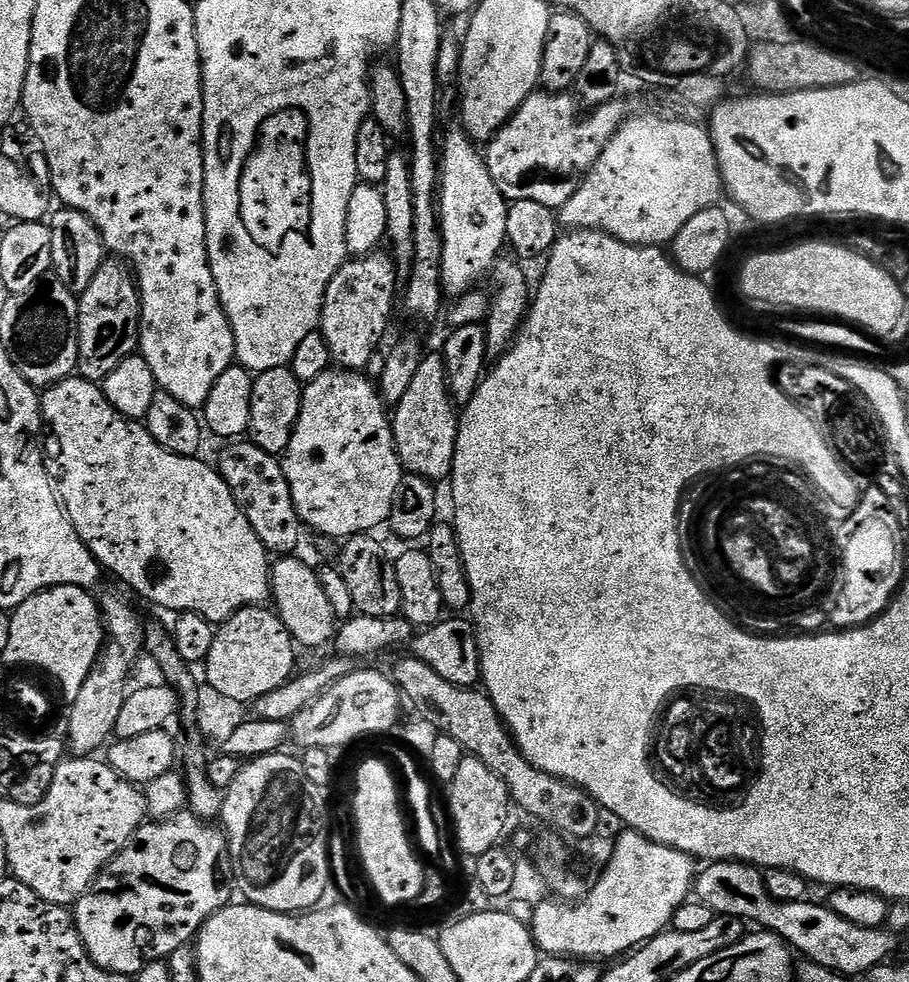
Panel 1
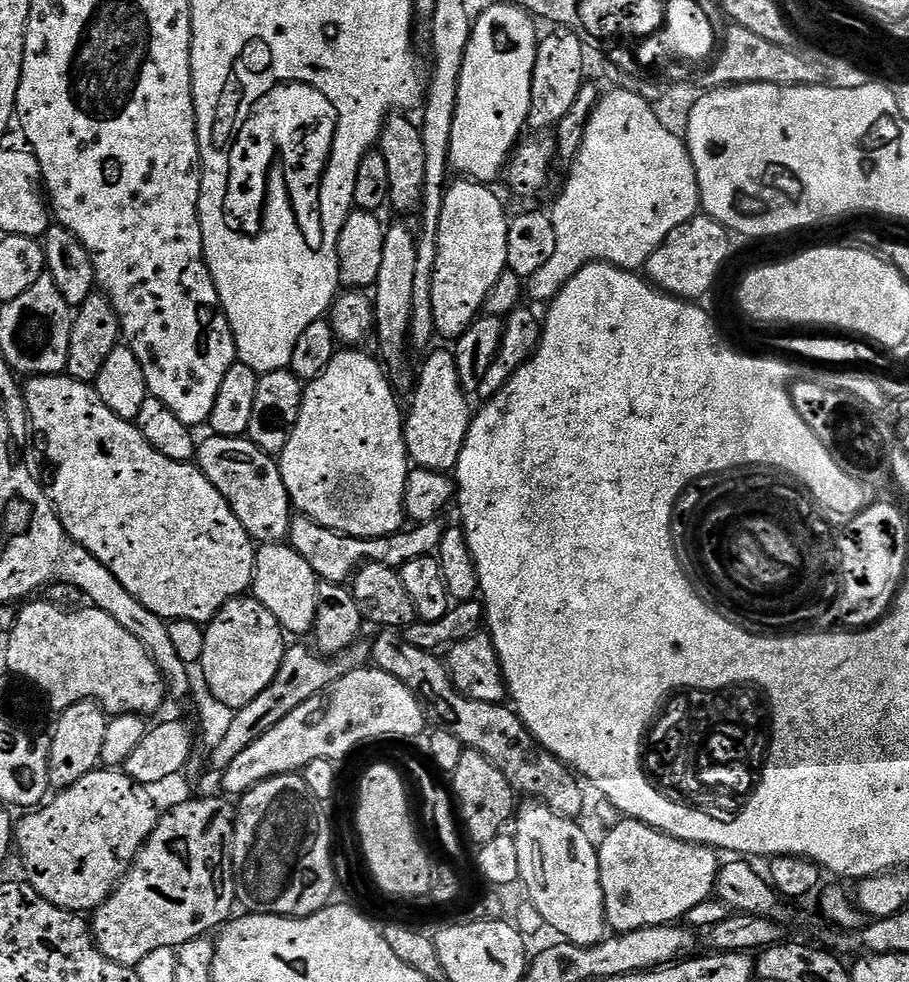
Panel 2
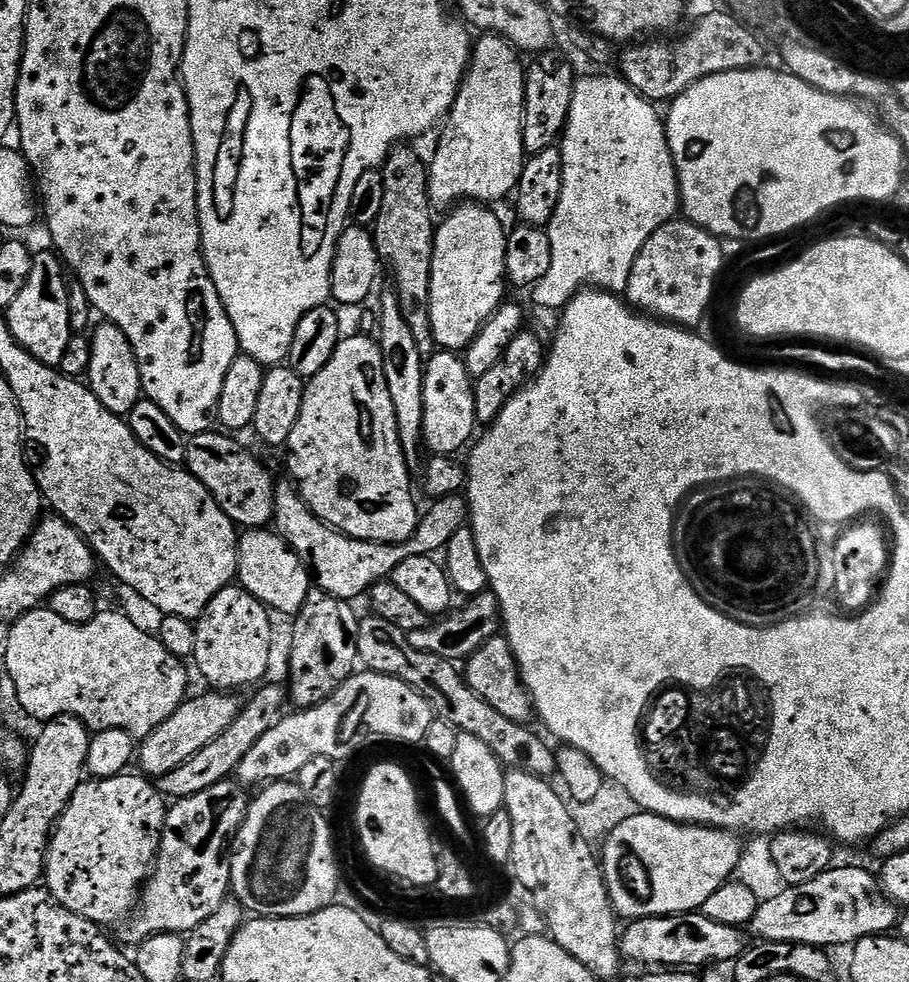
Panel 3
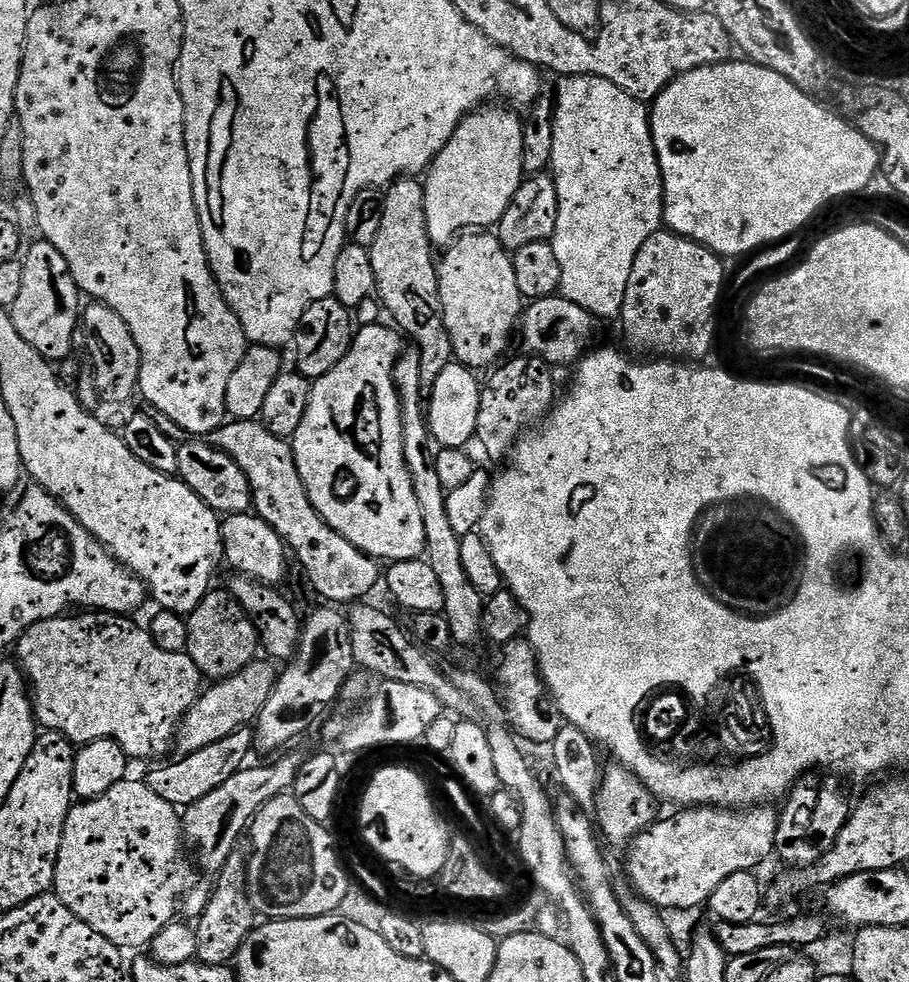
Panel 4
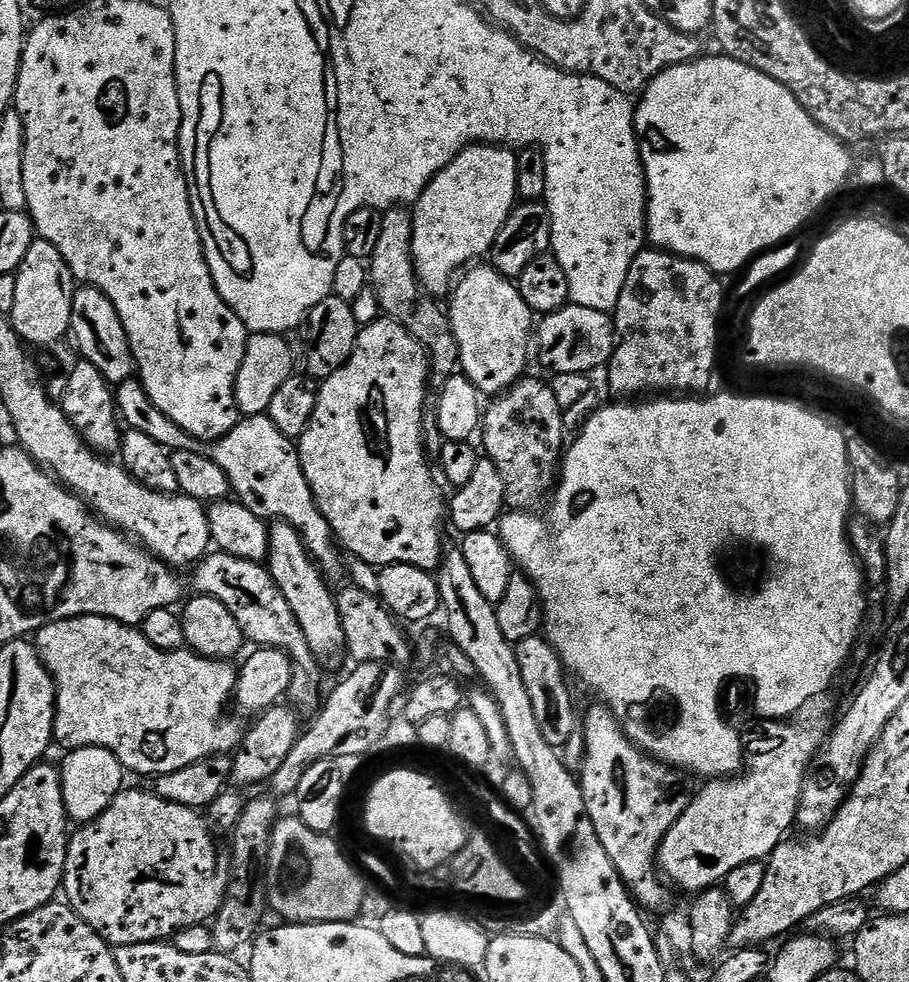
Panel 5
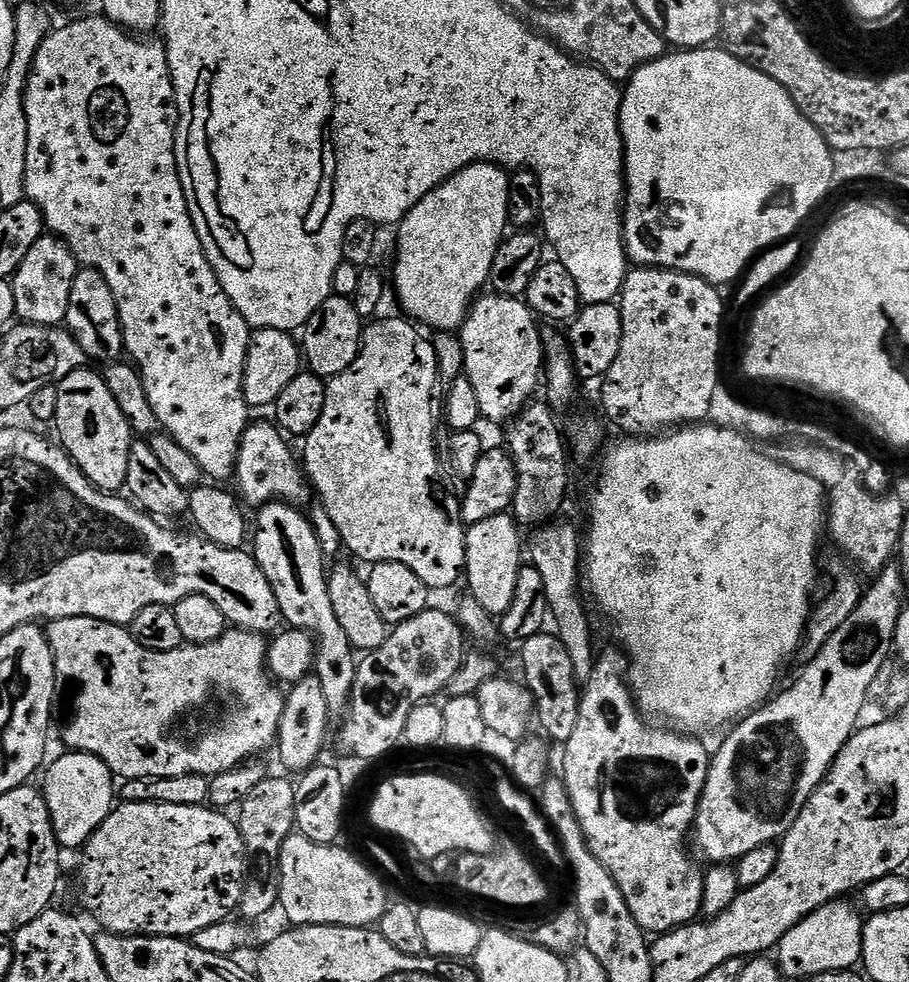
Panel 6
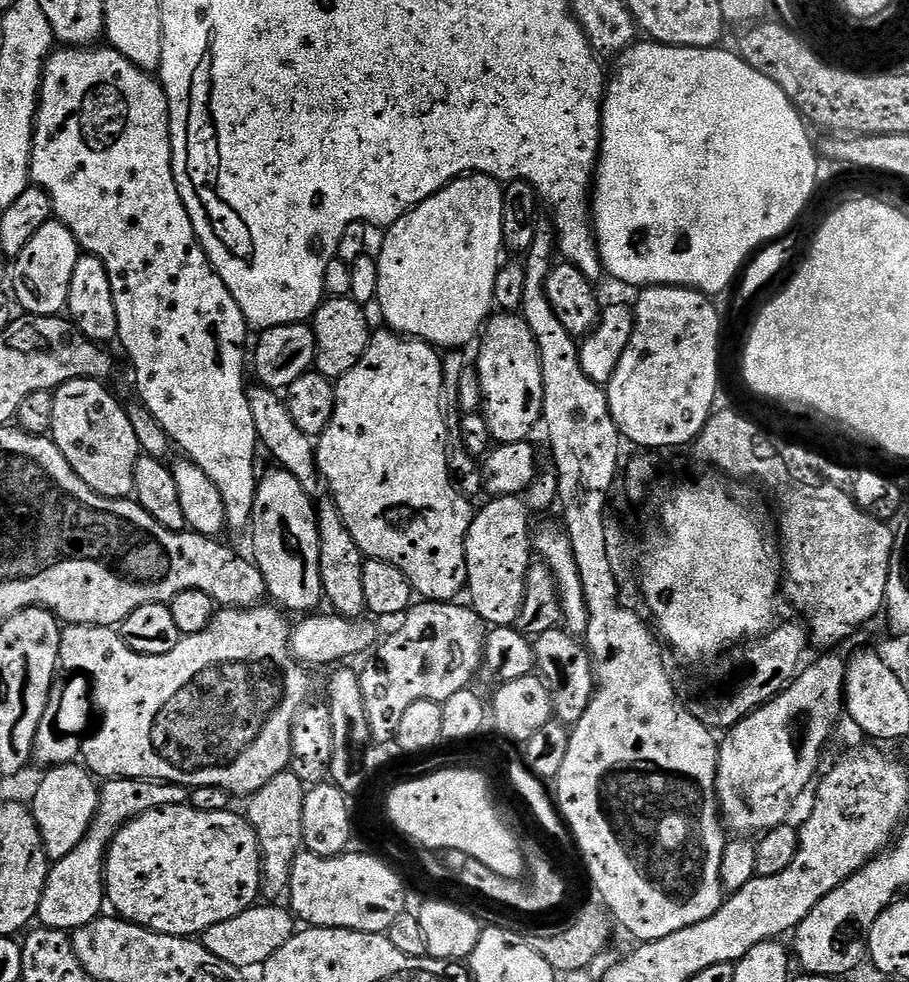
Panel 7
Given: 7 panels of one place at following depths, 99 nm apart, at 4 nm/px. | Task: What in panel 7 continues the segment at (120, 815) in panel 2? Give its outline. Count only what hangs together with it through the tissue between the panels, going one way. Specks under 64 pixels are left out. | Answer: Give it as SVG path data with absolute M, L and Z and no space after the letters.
M191 803L171 804L165 808L155 808L138 818L128 821L120 833L112 839L112 845L108 848L108 859L104 861L104 887L106 900L112 904L115 915L122 920L128 920L131 924L139 924L141 928L148 928L152 932L161 932L167 936L199 937L208 931L210 926L218 926L218 922L226 922L246 909L253 907L262 896L262 877L260 874L260 843L258 834L243 815L240 816L235 810L227 812L207 812L192 807Z

